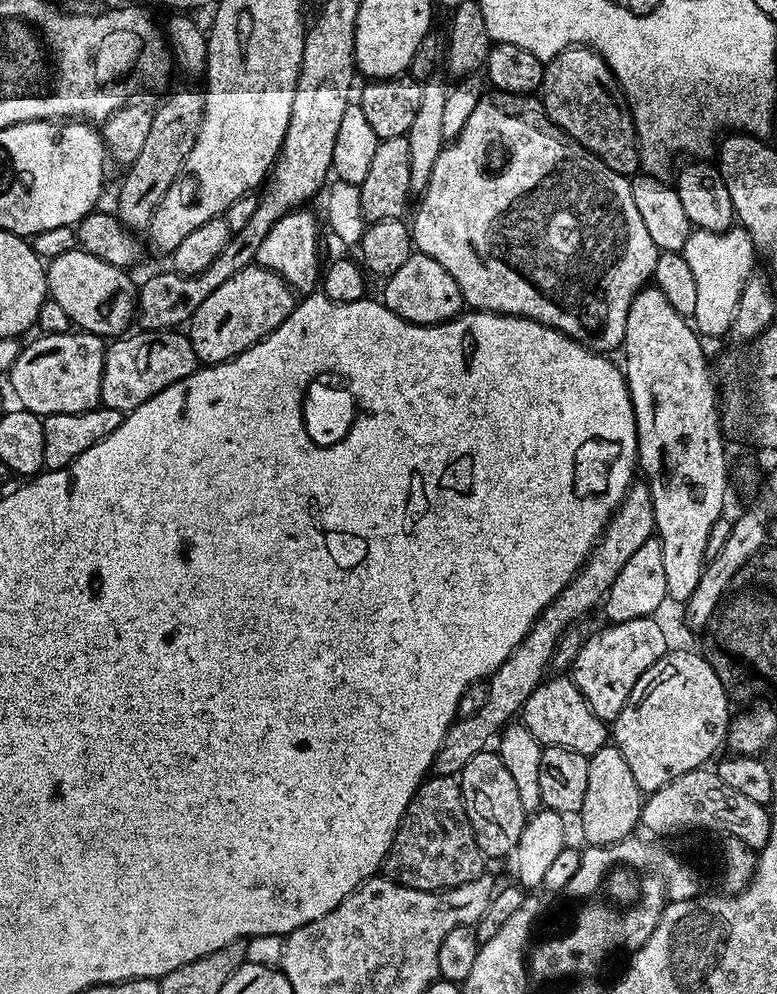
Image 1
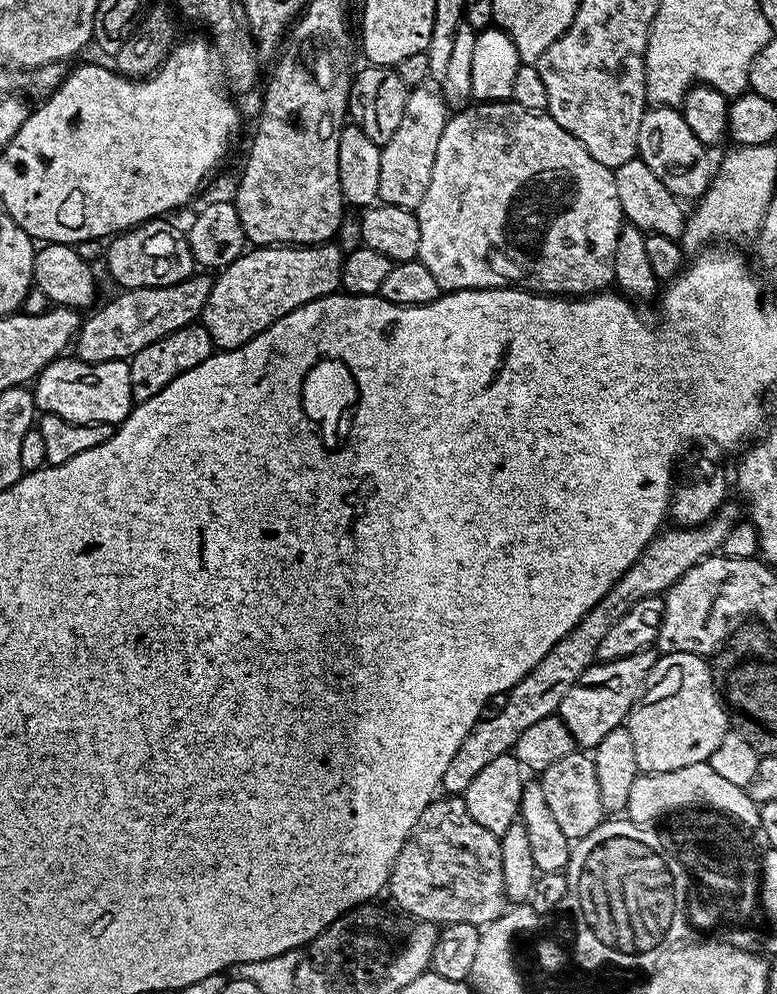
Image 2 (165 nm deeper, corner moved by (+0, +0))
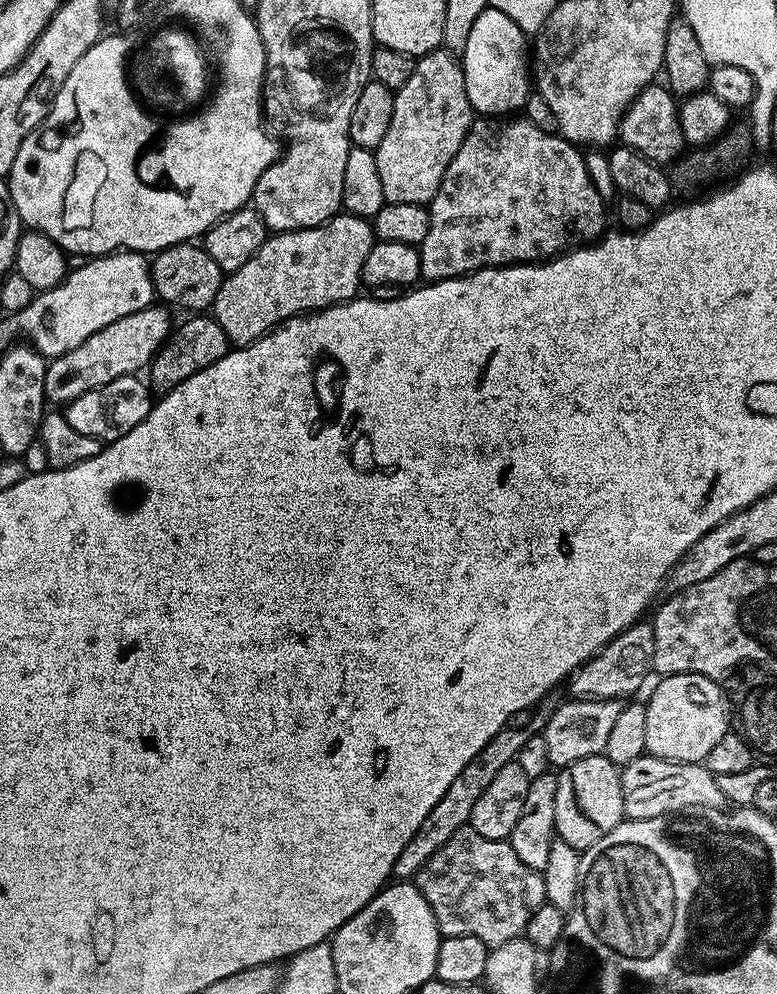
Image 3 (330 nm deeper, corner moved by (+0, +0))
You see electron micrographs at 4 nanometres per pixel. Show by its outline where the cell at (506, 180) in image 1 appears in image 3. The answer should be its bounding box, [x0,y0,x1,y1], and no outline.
[418,118,606,282]

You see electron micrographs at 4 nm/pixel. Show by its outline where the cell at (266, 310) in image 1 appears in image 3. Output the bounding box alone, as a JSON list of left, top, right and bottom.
[210,214,373,346]

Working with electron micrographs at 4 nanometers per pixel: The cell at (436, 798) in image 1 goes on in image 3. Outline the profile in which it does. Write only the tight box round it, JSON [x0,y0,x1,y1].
[414,826,545,949]

